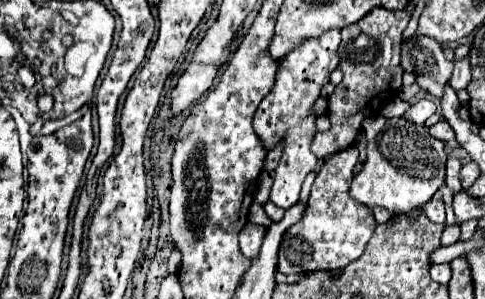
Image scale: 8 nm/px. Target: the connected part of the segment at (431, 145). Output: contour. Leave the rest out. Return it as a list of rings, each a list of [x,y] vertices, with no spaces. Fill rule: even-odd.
[[[373,116],[367,118],[367,122],[363,122],[363,132],[367,136],[367,162],[363,164],[363,170],[357,174],[357,178],[353,178],[351,182],[351,196],[369,206],[383,206],[389,212],[409,212],[419,204],[425,204],[433,198],[433,194],[439,190],[439,186],[445,182],[445,162],[447,162],[447,154],[445,154],[445,146],[441,140],[433,138],[425,126],[421,124],[411,124],[405,118],[383,118],[383,116]]]

